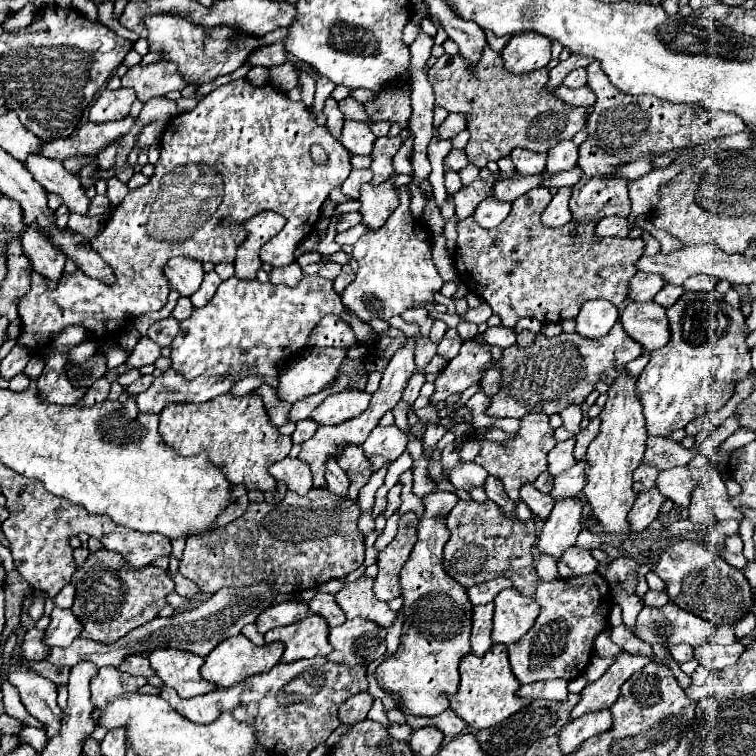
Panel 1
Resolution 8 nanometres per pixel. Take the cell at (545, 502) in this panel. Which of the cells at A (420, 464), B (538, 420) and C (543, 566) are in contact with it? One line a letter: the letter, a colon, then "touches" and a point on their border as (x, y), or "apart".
A: apart
B: touches (521, 485)
C: apart

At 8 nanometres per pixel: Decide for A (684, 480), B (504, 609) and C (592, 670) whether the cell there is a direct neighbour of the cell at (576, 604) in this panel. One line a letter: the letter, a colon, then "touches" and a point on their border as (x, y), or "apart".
A: apart
B: touches (531, 625)
C: touches (587, 665)

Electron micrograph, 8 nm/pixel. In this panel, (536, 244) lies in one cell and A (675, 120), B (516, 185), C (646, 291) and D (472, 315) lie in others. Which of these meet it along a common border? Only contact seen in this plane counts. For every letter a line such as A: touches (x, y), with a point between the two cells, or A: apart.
A: touches (583, 223)
B: touches (526, 192)
C: touches (629, 282)
D: touches (488, 305)

